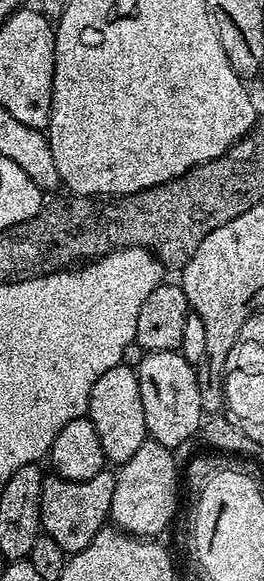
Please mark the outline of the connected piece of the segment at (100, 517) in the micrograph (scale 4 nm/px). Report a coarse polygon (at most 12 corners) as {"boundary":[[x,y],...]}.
{"boundary":[[48,474],[42,534],[68,553],[108,522],[115,476]]}

